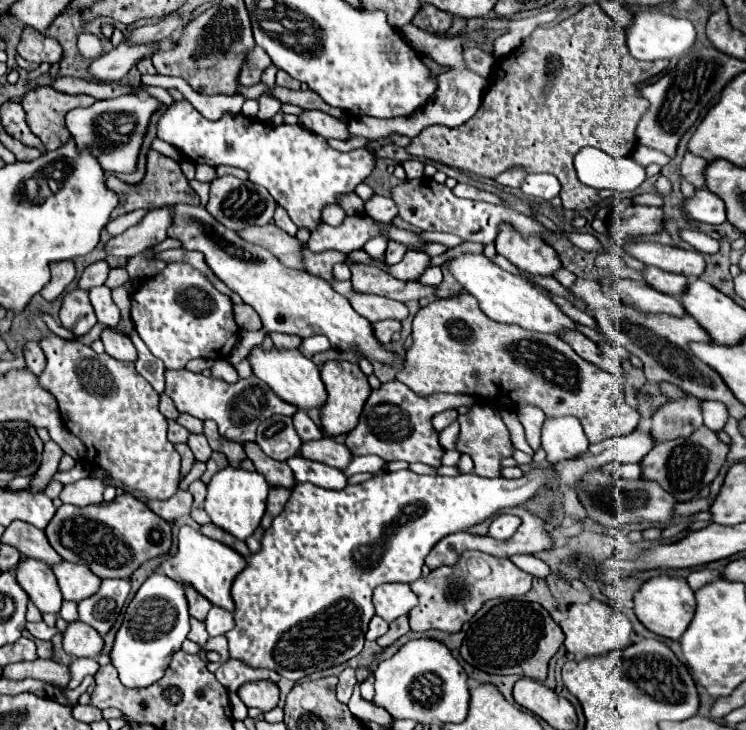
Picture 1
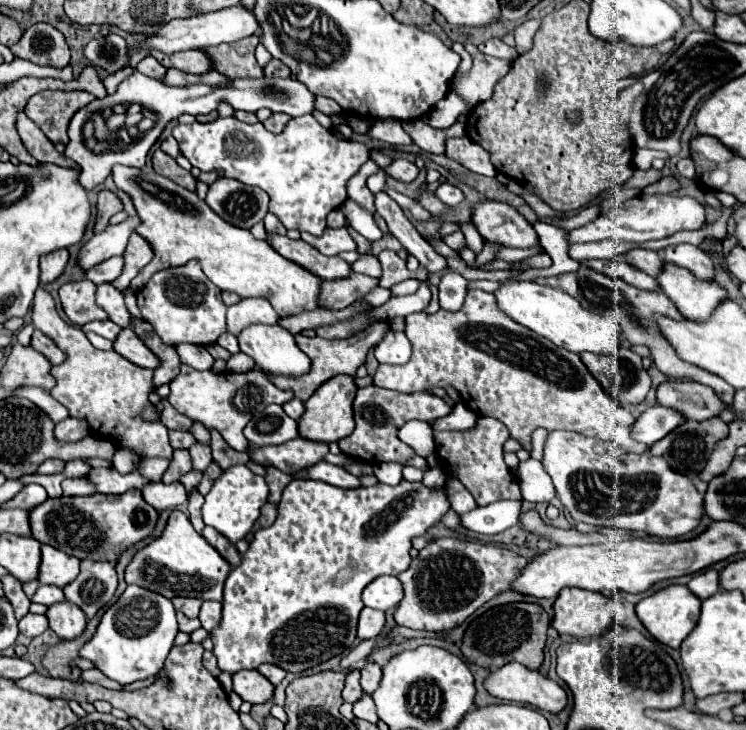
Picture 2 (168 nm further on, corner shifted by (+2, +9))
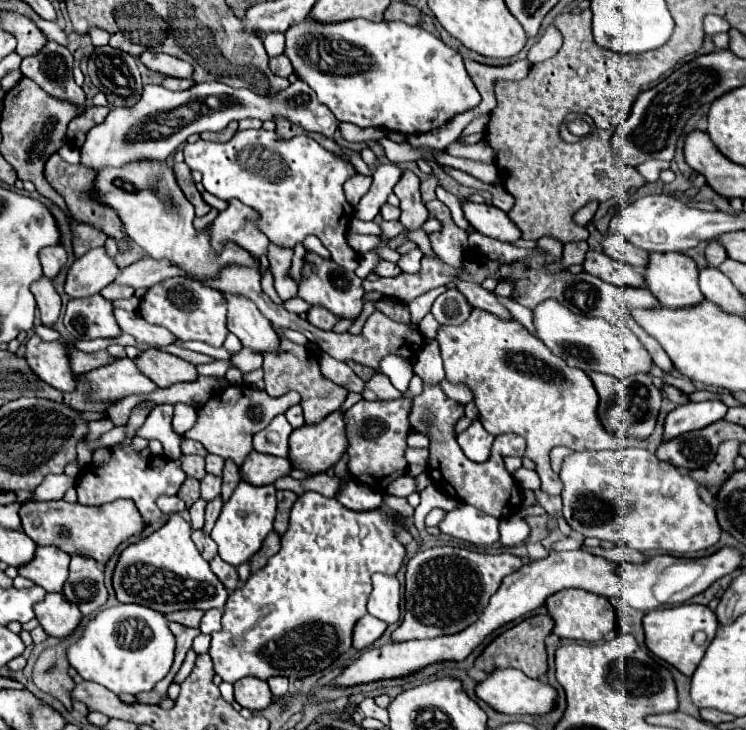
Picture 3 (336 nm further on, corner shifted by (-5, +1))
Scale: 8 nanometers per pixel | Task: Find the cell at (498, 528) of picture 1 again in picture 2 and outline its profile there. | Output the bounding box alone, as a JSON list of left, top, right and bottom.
[460,500,520,534]

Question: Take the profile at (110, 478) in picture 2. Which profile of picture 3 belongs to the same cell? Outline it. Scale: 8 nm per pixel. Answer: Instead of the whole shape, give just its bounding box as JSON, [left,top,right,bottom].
[75,404,185,522]

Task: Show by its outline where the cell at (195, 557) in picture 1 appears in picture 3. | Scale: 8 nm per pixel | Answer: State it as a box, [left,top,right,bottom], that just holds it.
[111,514,229,614]

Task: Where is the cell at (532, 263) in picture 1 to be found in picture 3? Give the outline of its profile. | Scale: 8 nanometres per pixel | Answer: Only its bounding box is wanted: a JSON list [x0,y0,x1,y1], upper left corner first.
[461,200,521,242]

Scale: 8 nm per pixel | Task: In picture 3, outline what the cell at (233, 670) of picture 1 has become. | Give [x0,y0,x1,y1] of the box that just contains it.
[267,676,289,698]

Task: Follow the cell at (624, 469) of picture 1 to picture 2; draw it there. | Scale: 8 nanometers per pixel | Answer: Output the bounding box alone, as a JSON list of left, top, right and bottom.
[374,290,648,454]

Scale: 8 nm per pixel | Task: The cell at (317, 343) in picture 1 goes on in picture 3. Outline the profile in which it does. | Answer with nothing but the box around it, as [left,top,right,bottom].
[407,286,445,324]

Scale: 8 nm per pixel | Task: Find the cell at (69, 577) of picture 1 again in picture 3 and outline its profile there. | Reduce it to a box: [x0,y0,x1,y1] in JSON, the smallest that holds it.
[17,546,69,592]

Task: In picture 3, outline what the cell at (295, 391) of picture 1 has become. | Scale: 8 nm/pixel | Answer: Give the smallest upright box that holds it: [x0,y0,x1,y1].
[223,294,279,352]

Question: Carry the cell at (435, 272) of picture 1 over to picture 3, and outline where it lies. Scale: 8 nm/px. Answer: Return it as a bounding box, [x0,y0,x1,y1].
[397,248,423,272]

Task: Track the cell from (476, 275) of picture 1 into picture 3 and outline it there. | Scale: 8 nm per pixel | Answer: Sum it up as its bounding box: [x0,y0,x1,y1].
[535,300,653,380]

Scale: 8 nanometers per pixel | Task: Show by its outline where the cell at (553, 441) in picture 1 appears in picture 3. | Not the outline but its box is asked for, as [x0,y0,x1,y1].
[559,448,721,554]

